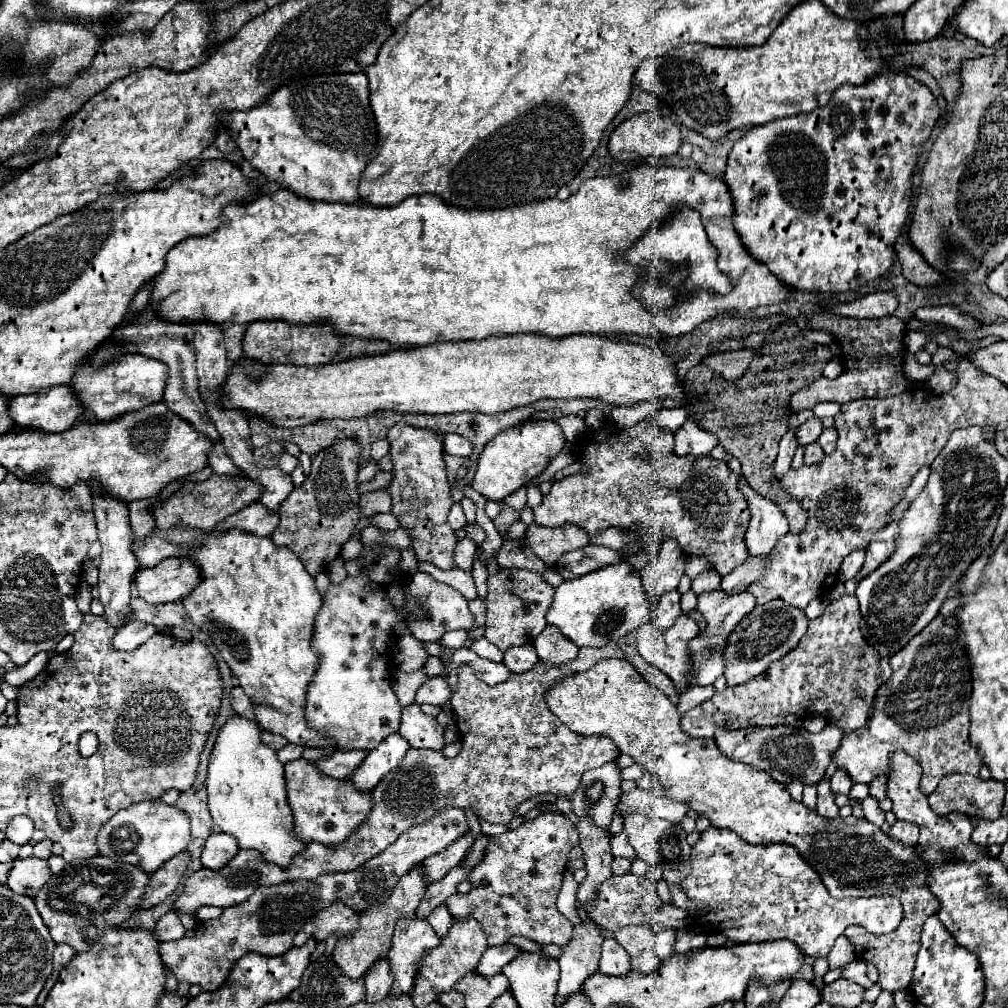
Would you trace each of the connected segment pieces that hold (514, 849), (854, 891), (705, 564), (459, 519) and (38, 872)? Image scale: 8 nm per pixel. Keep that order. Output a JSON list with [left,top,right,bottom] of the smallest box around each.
[[445,813,577,947],[547,659,939,991],[685,557,713,579],[449,503,465,531],[7,857,51,897]]

